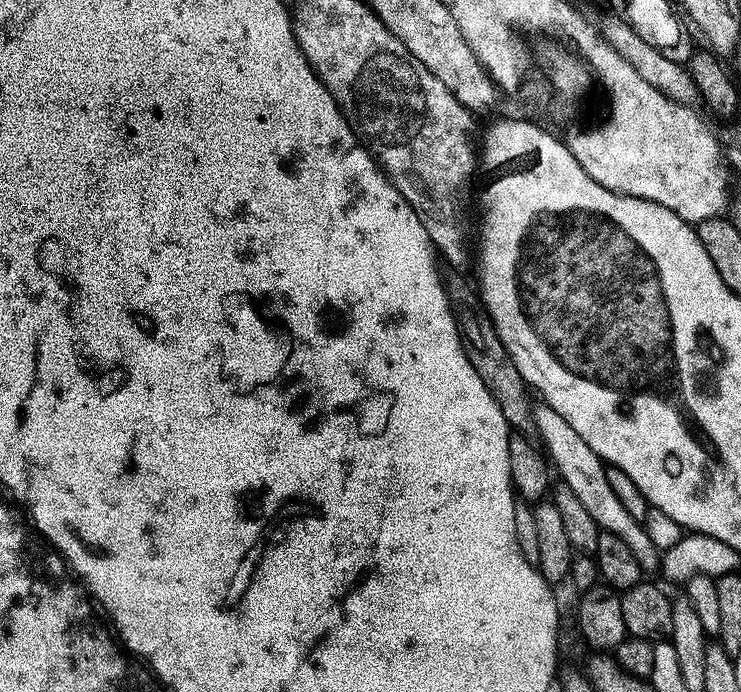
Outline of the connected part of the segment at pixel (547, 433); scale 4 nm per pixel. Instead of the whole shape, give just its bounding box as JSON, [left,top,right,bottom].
[535,406,662,574]

